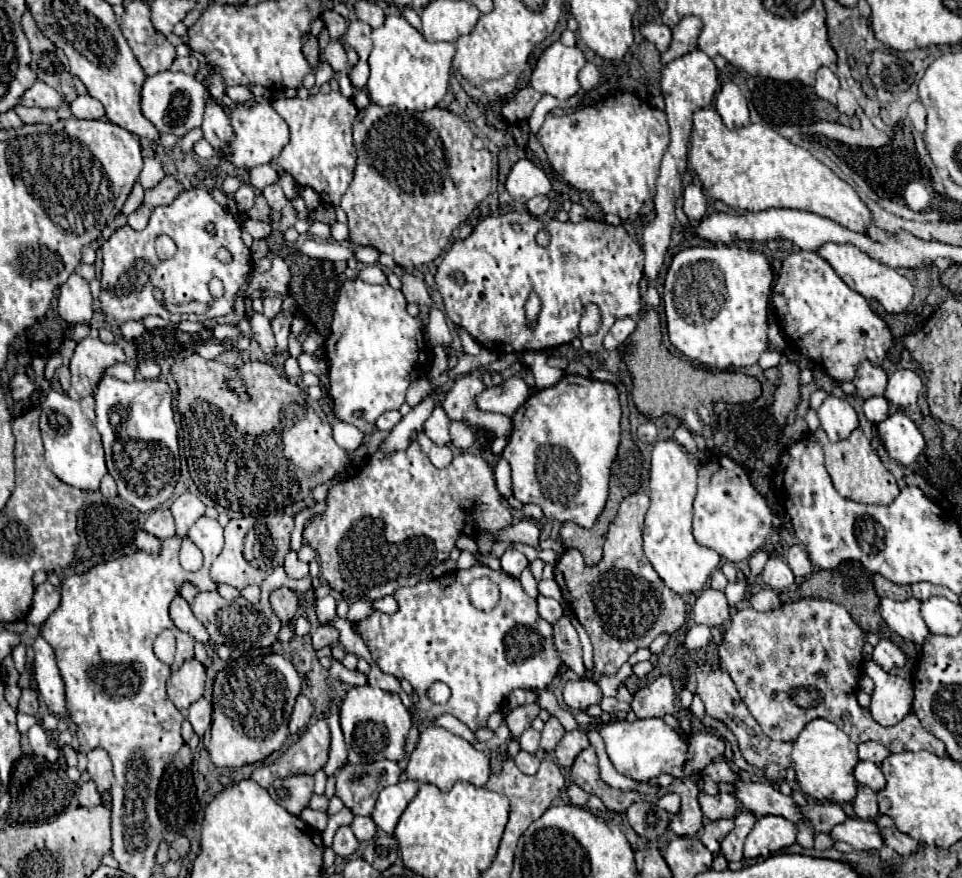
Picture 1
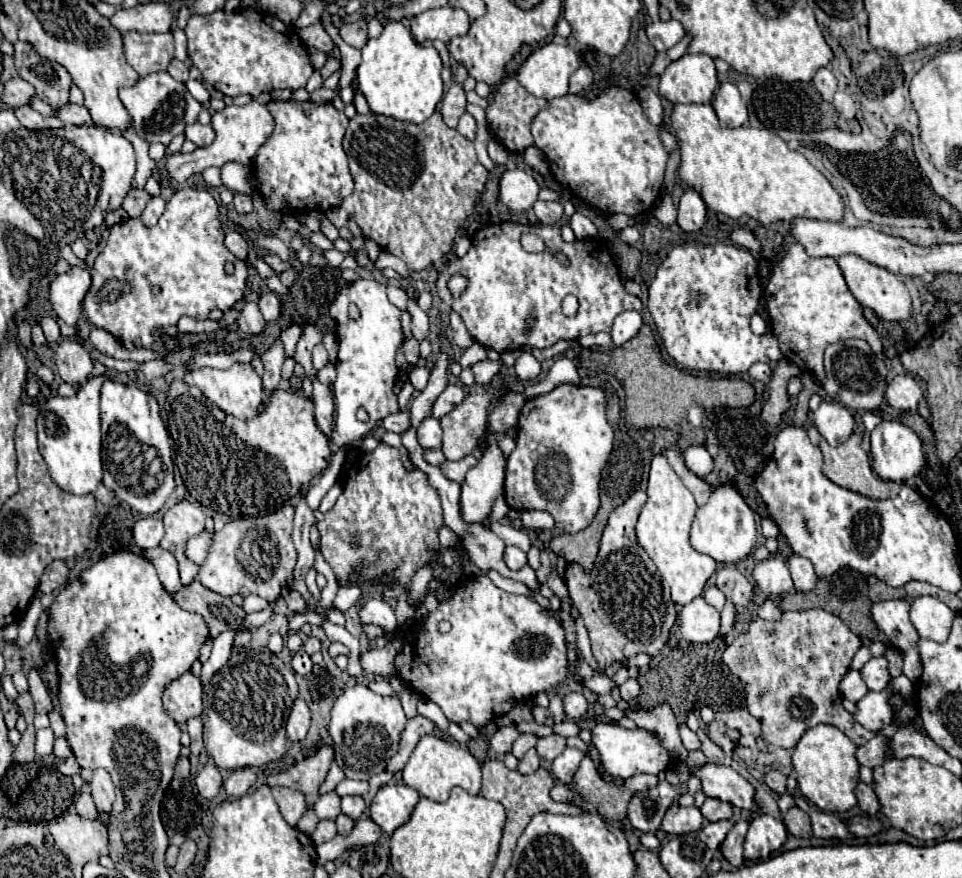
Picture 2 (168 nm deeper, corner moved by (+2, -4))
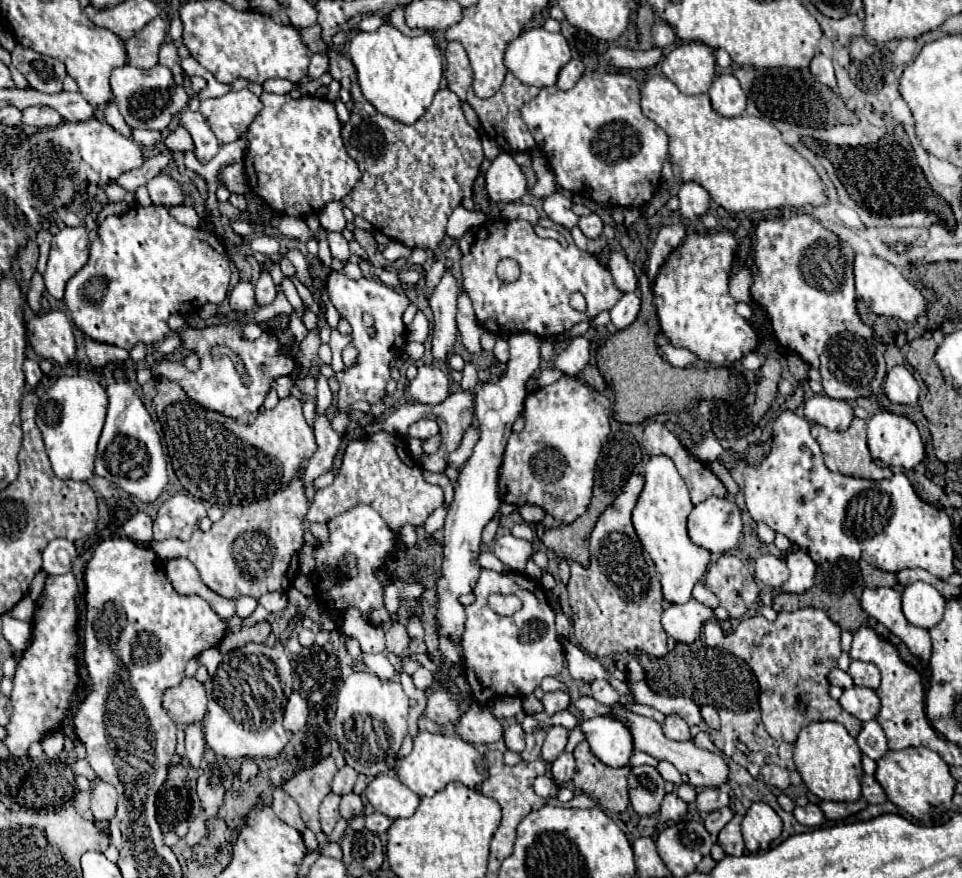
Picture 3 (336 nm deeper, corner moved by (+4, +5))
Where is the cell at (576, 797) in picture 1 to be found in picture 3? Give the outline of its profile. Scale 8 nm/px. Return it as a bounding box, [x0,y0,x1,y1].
[535,776,557,796]

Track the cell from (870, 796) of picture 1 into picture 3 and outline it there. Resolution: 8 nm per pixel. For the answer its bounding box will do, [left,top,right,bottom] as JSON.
[861,776,887,804]

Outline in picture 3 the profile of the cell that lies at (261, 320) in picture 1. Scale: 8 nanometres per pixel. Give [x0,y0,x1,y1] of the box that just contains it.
[229,280,255,312]

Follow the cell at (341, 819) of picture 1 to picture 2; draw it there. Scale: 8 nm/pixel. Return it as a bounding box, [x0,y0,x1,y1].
[341,797,365,819]

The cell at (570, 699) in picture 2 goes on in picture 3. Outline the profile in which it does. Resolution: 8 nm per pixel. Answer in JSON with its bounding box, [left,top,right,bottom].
[541,692,571,714]

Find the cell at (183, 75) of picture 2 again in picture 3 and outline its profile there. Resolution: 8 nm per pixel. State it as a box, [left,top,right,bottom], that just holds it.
[159,42,181,74]

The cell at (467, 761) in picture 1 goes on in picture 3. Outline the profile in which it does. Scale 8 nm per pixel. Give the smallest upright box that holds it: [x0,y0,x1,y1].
[397,732,485,798]

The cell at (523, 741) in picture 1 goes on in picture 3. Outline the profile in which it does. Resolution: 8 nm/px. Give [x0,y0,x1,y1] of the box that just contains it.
[503,724,525,752]

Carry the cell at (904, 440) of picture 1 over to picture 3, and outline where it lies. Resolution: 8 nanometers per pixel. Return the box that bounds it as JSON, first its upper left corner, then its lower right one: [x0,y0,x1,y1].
[867,410,925,468]

